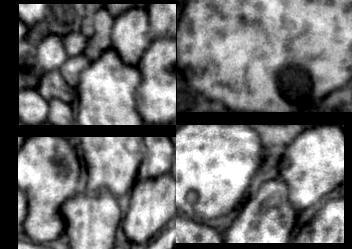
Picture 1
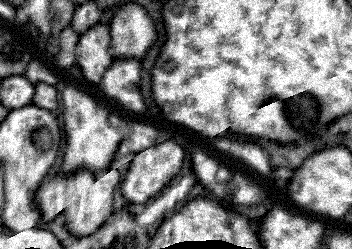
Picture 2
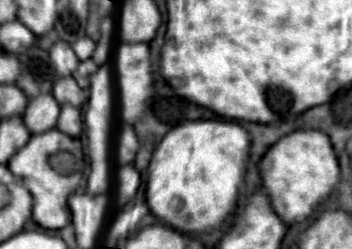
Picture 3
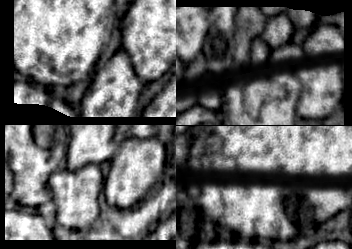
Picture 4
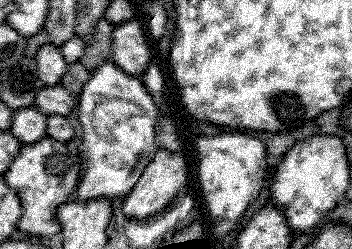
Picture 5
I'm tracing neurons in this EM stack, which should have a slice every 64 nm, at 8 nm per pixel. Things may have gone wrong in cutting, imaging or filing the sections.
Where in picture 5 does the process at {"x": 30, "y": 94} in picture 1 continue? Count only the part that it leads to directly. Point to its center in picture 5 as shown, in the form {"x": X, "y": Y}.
{"x": 29, "y": 127}

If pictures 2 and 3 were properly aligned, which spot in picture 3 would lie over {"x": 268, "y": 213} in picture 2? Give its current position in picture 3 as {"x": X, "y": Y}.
{"x": 222, "y": 235}

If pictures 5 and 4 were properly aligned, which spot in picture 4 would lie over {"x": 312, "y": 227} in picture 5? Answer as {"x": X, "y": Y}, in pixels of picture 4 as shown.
{"x": 162, "y": 81}

